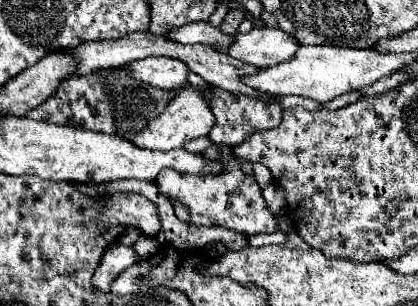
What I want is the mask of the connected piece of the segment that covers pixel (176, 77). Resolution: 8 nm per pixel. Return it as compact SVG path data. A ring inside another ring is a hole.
M146 57L146 59L138 59L134 63L128 63L130 67L130 75L134 75L134 79L148 83L152 87L162 87L162 89L174 89L180 85L188 83L188 67L178 61L178 59L170 59L170 57Z

